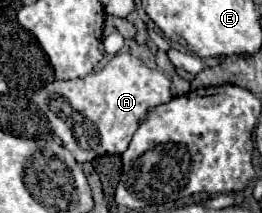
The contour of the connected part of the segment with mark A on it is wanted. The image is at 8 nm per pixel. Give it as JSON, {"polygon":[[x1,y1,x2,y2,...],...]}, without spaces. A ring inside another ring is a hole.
{"polygon":[[117,54,113,60,107,62,107,66,99,72,87,74,85,78,77,78,77,80,55,80,47,86,43,86,41,90,31,94,33,102,37,102,37,106,45,112,47,120,53,126,53,132,61,138,63,146,75,156,75,160,79,164,83,162,91,162,97,156,103,154,123,154,133,138,133,134,137,132,139,124,147,118,149,110,171,102,175,96,171,92,171,80,159,72,159,70,151,70,147,68,141,60,133,58,131,54]]}

